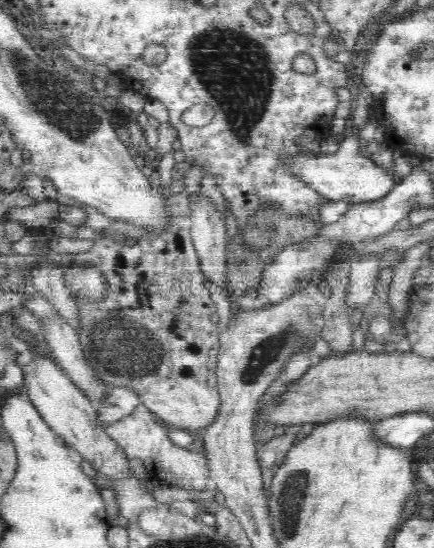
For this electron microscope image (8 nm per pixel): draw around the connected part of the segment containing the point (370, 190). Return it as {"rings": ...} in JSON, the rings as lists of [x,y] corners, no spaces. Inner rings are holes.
{"rings":[[[353,136],[347,138],[340,144],[337,152],[320,157],[312,155],[311,158],[301,158],[294,168],[304,176],[305,183],[311,184],[321,195],[333,200],[348,200],[352,204],[367,203],[388,197],[398,185],[395,182],[394,172],[391,169],[383,169],[375,164],[371,158],[363,156],[359,152],[360,146]]]}

